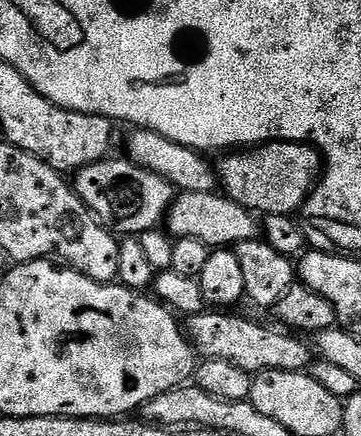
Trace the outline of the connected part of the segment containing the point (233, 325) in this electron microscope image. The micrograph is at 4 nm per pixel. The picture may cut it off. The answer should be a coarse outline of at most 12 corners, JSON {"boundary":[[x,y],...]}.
{"boundary":[[234,311],[189,318],[194,351],[251,375],[312,364],[301,336]]}

